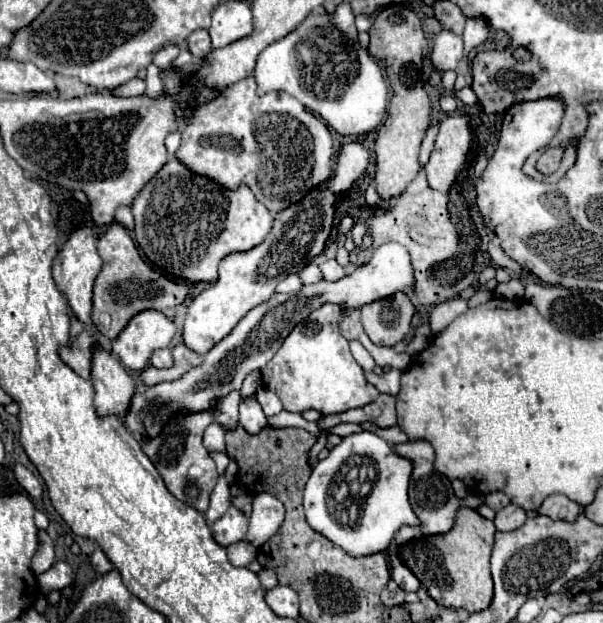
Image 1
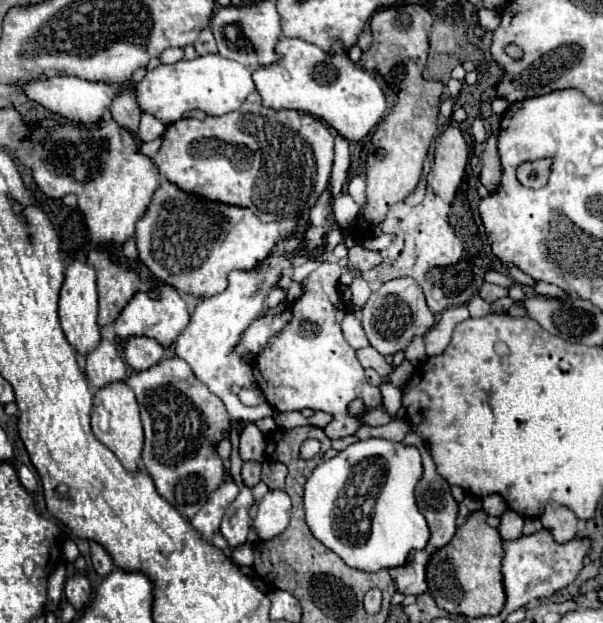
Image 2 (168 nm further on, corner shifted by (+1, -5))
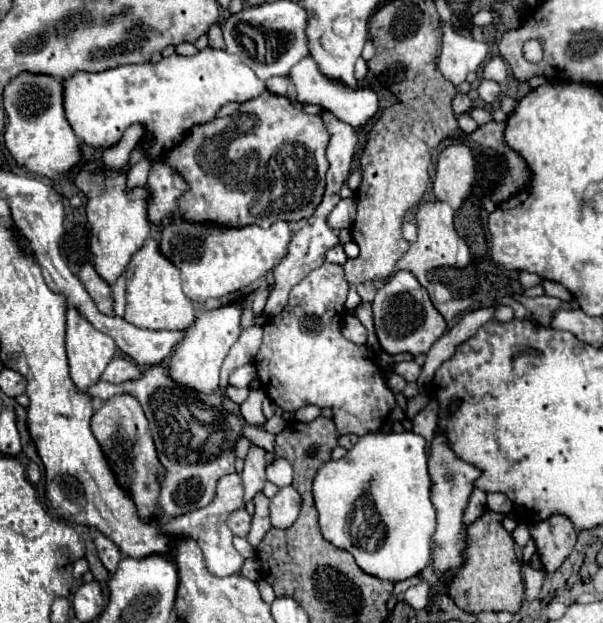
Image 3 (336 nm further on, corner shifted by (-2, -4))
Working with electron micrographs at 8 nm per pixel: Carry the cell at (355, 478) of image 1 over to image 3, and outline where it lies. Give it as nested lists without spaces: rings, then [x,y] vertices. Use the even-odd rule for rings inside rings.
[[[367,433],[363,435],[353,449],[339,461],[327,461],[313,481],[315,507],[319,511],[319,527],[323,537],[339,547],[349,551],[357,565],[379,579],[401,581],[423,571],[431,561],[433,551],[433,533],[435,533],[435,509],[429,499],[431,477],[427,469],[425,439],[417,433]],[[381,521],[385,525],[385,539],[381,545]]]

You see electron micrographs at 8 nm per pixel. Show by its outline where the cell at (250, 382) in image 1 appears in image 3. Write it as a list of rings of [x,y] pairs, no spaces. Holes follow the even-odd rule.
[[[241,507],[241,509],[237,509],[237,511],[233,511],[233,513],[229,515],[227,525],[229,525],[229,529],[233,531],[233,535],[237,535],[237,537],[247,537],[249,525],[251,525],[251,515],[245,511],[245,507]]]

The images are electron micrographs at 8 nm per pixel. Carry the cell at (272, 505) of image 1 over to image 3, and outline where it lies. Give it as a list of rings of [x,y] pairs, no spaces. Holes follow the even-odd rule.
[[[283,487],[279,493],[271,499],[269,511],[271,511],[271,527],[287,529],[295,523],[301,509],[301,497],[293,487]]]

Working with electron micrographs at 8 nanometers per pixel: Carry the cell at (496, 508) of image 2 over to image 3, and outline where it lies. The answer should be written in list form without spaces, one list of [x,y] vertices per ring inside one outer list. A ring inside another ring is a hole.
[[[487,493],[487,507],[491,511],[497,511],[497,513],[511,513],[513,511],[513,503],[503,495],[503,493]]]

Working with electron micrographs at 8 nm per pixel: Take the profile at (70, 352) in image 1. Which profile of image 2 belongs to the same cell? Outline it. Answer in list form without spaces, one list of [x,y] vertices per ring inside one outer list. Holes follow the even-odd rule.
[[[113,324],[103,327],[101,336],[100,346],[86,356],[86,376],[94,390],[128,378],[126,364],[122,364],[118,352]]]

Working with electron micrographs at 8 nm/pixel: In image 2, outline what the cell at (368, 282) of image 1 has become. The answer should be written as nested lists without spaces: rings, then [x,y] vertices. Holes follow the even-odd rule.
[[[280,304],[276,308],[268,308],[266,314],[260,316],[258,320],[254,320],[248,326],[248,330],[244,332],[240,344],[236,346],[238,354],[248,352],[248,354],[256,356],[264,348],[264,344],[268,342],[268,338],[272,334],[280,332],[284,328],[284,324],[290,322],[290,318],[292,318],[292,314],[290,314],[290,310],[288,310],[286,304]]]

